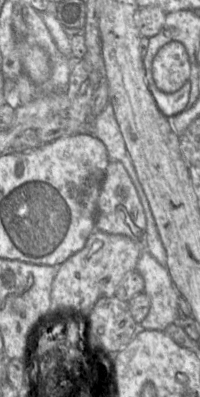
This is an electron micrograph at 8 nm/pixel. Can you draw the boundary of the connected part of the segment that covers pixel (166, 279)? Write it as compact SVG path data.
M147 250L141 252L136 271L143 277L143 293L150 299L149 312L140 323L140 327L146 330L164 331L168 325L179 320L179 292L167 269Z

